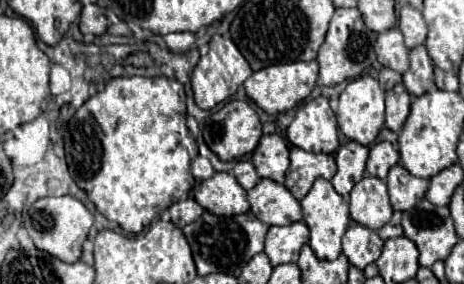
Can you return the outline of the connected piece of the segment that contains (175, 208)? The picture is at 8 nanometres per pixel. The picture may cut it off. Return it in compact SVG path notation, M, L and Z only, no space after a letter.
M183 199L183 201L177 201L169 207L169 213L171 213L171 221L177 225L177 227L183 227L183 225L189 225L193 221L197 221L201 215L203 215L203 207L195 201L195 199Z

